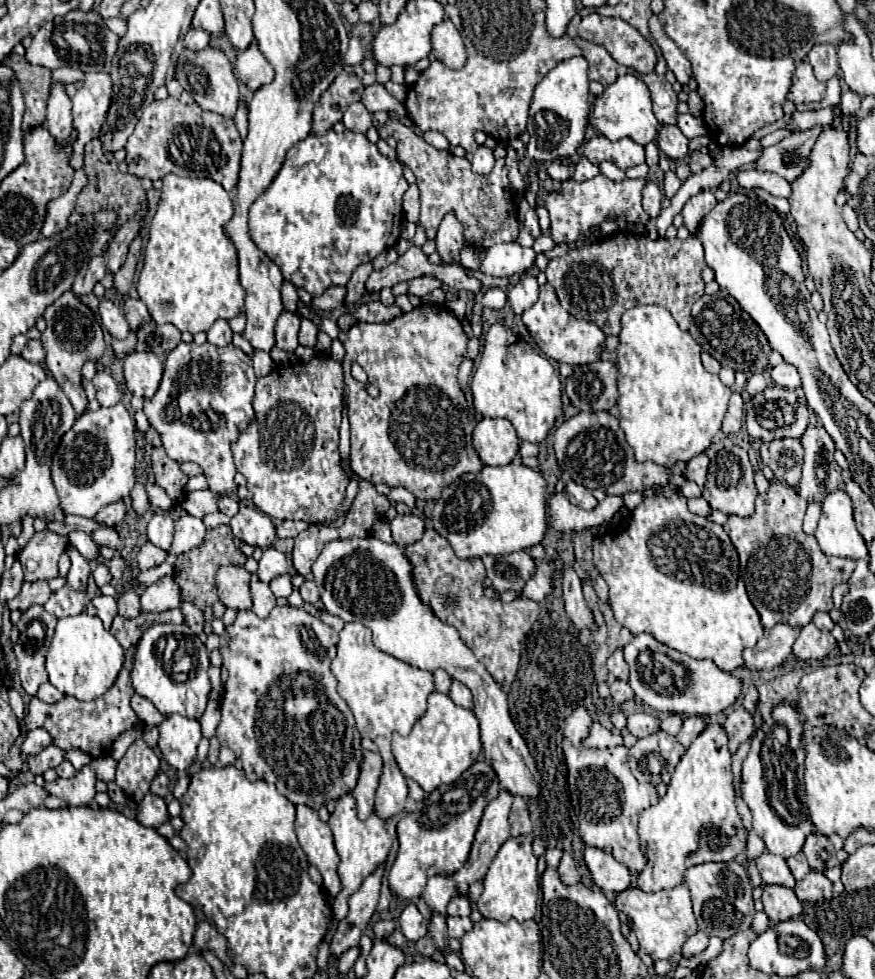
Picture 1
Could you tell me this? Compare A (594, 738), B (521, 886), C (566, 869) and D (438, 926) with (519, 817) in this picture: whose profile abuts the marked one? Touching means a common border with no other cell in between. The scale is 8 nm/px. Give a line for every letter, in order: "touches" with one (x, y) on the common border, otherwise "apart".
A: apart
B: touches (521, 834)
C: apart
D: apart

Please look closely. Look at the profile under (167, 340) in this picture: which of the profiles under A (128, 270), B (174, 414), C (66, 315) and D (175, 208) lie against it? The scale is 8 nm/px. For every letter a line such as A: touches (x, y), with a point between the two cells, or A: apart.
A: apart
B: touches (171, 350)
C: apart
D: touches (166, 324)

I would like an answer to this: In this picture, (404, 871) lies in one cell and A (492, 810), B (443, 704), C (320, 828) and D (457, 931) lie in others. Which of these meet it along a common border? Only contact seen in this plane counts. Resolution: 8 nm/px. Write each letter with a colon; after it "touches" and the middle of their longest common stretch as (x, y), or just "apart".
A: touches (475, 832)
B: touches (461, 773)
C: apart
D: apart

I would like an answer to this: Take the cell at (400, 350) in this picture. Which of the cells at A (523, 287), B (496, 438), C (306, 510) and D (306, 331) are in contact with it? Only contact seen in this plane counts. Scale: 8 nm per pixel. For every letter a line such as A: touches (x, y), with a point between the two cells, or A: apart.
A: apart
B: touches (474, 448)
C: touches (344, 380)
D: apart

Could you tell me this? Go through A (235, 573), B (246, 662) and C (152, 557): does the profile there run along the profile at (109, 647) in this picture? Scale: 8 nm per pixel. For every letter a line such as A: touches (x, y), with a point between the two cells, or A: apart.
A: apart
B: apart
C: apart

